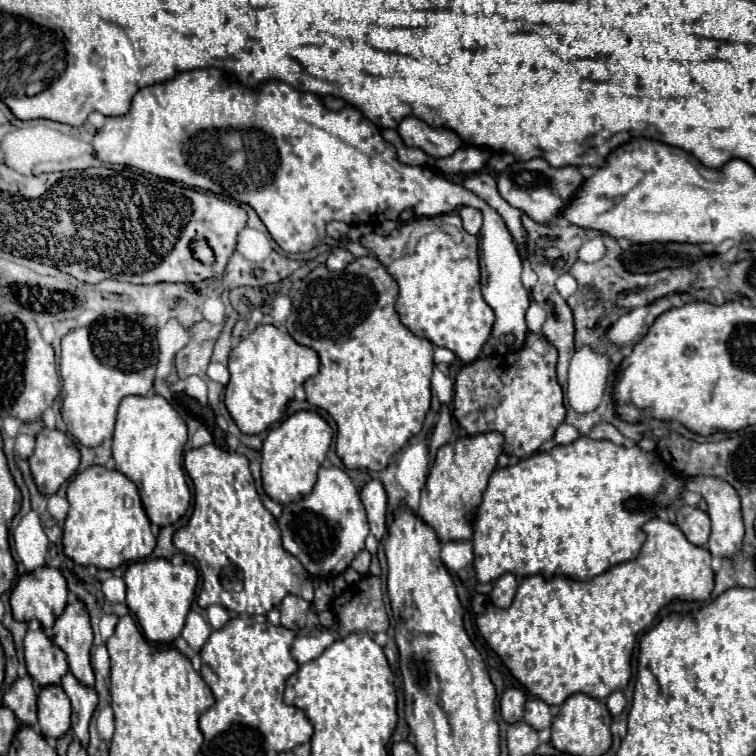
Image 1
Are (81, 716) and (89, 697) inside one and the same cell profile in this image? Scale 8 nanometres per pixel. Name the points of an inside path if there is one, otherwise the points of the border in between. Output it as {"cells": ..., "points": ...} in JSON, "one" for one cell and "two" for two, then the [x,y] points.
{"cells":"one","points":[[85,707]]}

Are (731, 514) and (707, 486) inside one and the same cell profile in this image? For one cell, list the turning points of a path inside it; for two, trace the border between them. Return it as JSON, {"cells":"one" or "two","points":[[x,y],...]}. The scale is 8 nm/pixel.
{"cells":"one","points":[[723,494]]}

